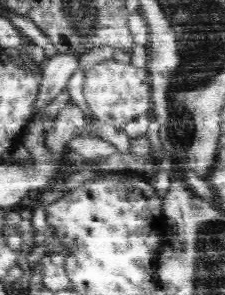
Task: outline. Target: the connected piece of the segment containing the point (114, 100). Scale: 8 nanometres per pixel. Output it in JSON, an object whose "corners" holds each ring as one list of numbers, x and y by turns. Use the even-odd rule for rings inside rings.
{"corners":[[106,59,90,67,85,71,82,93,91,109,92,117,105,125,118,128,152,109,150,73,147,68,137,69,131,63]]}

